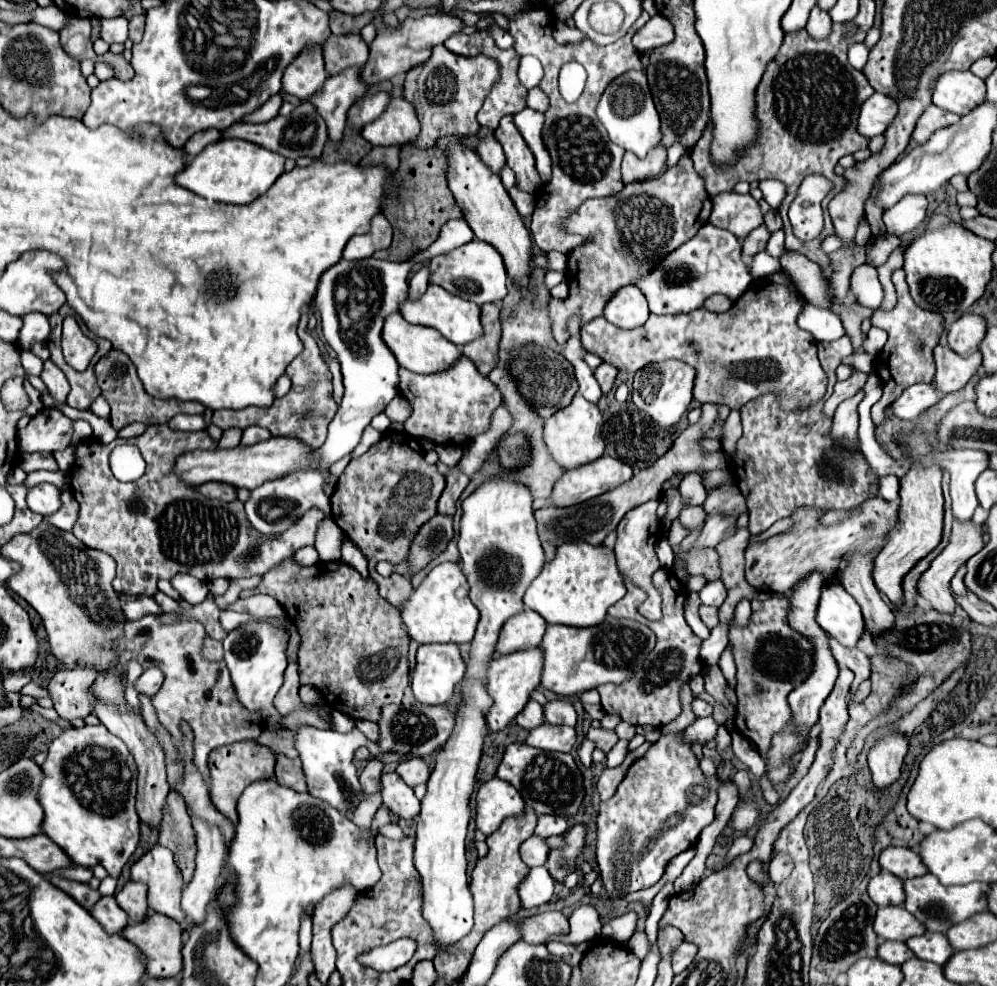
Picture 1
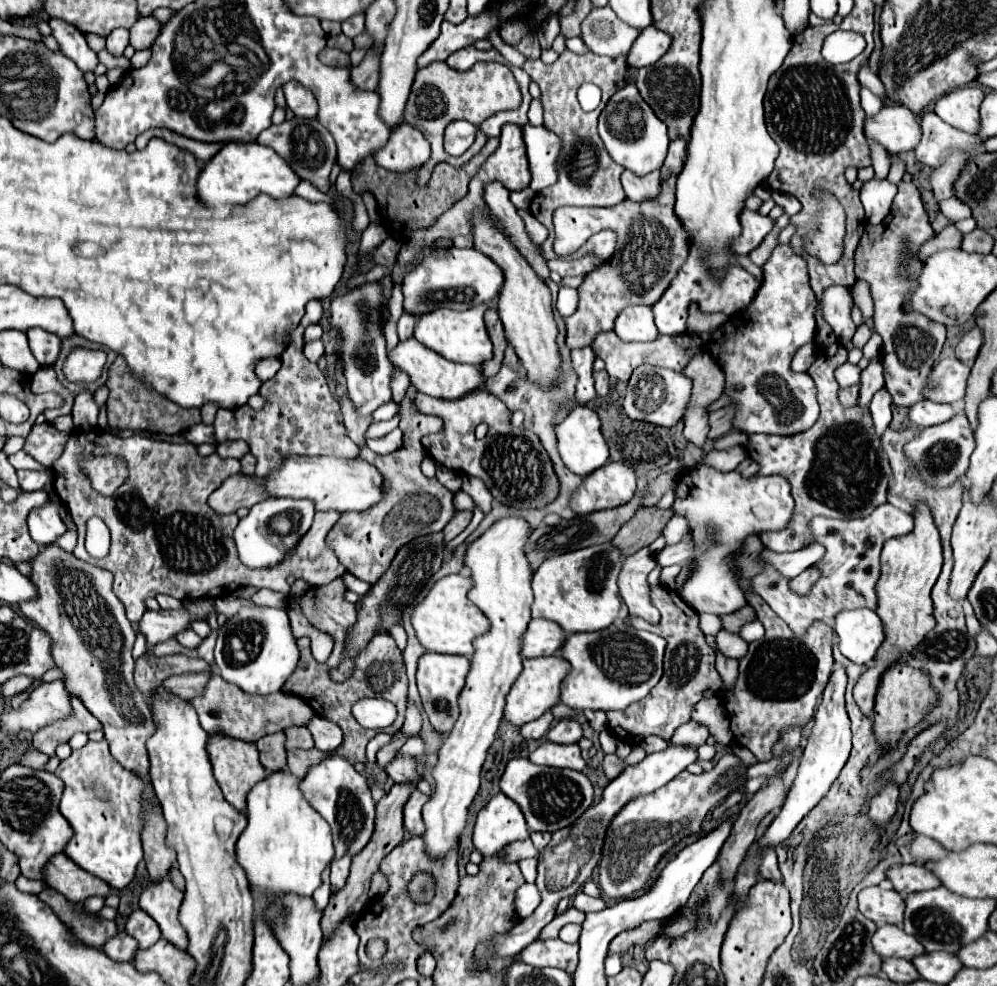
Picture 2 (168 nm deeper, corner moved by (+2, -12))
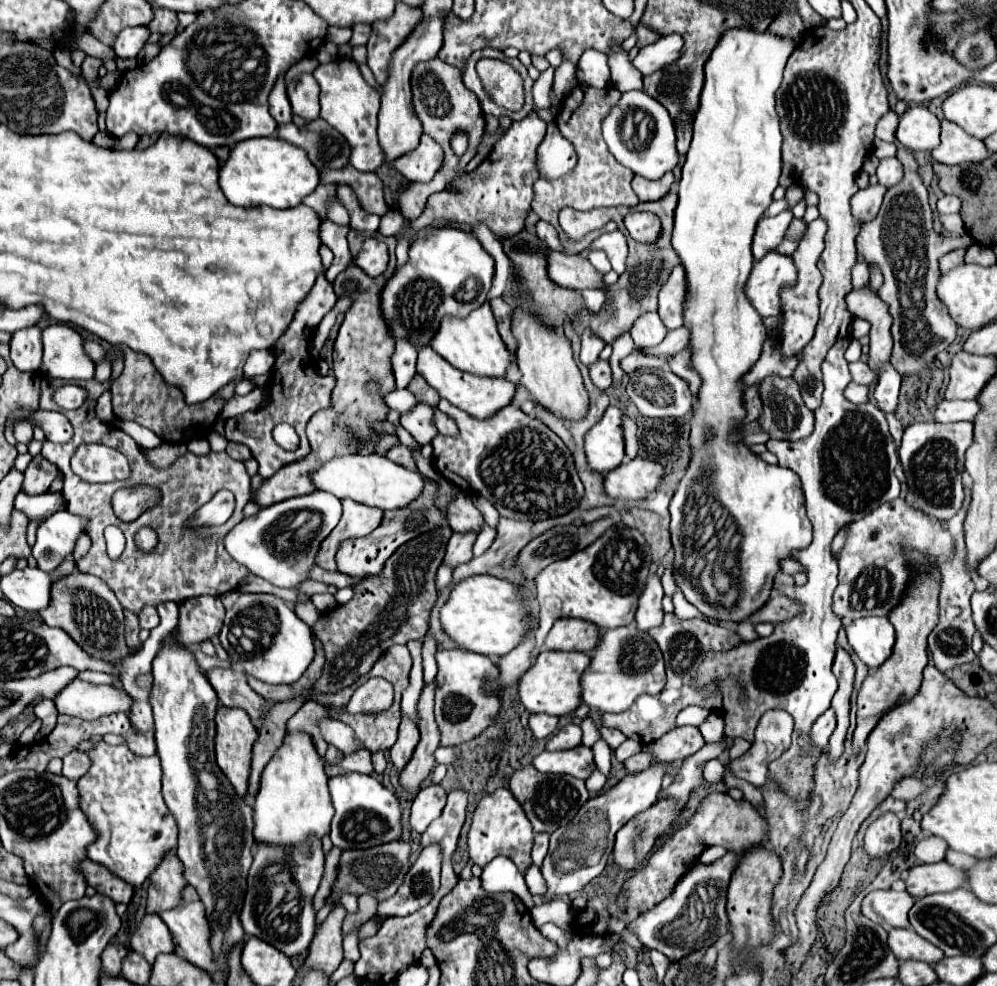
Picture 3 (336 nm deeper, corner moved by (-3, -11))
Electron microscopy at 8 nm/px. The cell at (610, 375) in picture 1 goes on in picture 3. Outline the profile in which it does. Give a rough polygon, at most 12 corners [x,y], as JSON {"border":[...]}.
{"border":[[607,360],[591,364],[589,374],[597,388],[611,386],[611,368]]}

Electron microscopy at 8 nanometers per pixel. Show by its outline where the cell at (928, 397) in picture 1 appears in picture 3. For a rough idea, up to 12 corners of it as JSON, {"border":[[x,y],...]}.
{"border":[[941,400],[935,422],[973,420],[975,400]]}

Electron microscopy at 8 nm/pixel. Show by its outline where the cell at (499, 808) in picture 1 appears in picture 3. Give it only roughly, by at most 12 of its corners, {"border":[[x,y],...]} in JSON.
{"border":[[509,788],[483,796],[467,850],[477,866],[503,854],[521,874],[533,828]]}

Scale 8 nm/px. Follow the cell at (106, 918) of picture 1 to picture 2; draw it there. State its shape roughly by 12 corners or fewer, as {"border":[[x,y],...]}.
{"border":[[118,931],[102,951],[114,961],[132,961],[134,937]]}

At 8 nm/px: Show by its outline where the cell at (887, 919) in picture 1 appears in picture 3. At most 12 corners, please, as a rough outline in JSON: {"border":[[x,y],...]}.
{"border":[[893,928],[889,948],[897,960],[937,964],[943,952],[913,928]]}

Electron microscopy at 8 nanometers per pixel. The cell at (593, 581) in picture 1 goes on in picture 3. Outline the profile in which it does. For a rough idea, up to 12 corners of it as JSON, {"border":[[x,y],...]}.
{"border":[[623,522],[537,578],[543,642],[559,618],[629,626],[651,548]]}

